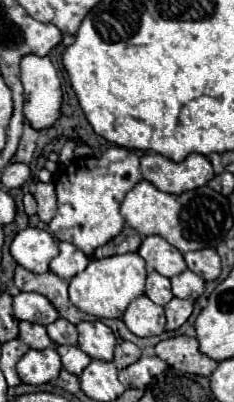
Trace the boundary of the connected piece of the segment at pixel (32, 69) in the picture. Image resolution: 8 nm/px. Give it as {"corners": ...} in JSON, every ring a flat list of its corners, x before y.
{"corners":[[27,54,21,58,21,82,25,88,25,118,41,130,59,118,61,82,49,56]]}

